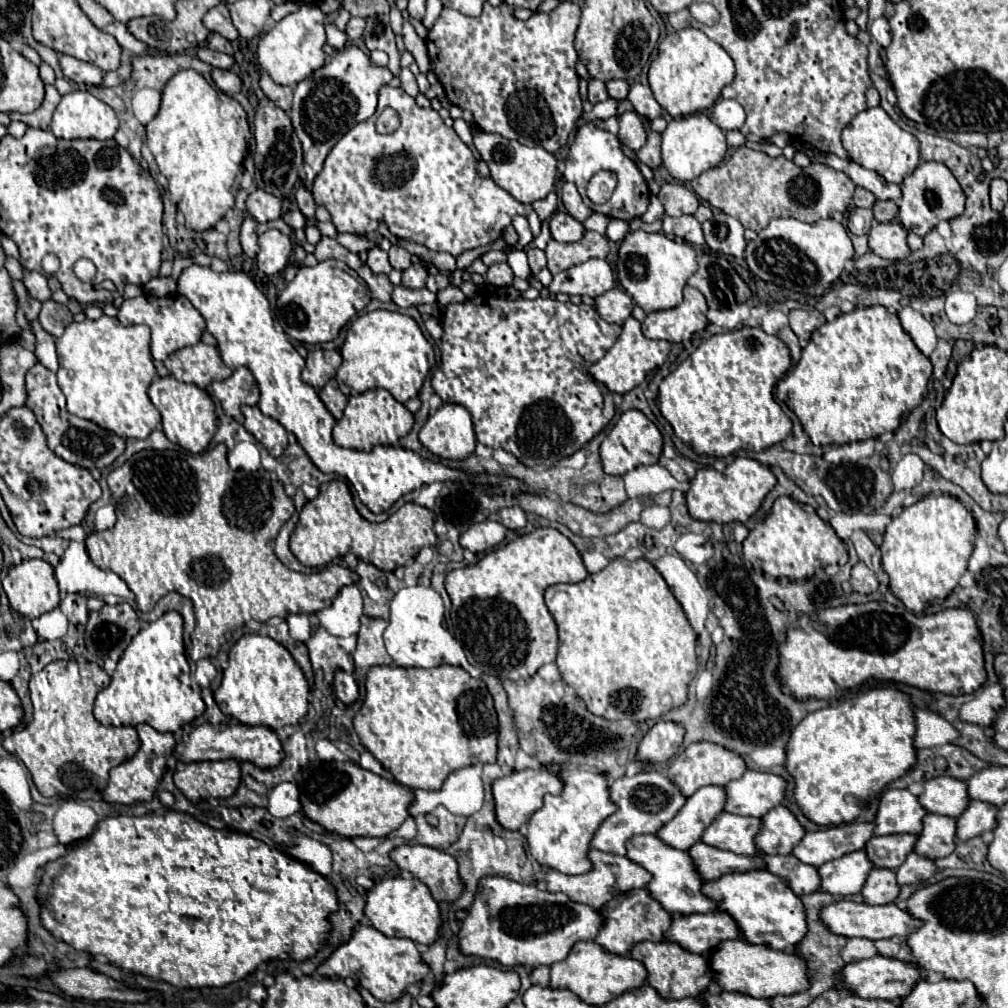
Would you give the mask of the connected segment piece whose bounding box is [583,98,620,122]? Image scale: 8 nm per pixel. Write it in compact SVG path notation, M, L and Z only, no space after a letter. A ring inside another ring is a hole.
M608 98L606 102L596 104L592 112L583 112L583 118L588 122L593 121L594 118L602 118L602 120L606 120L606 118L610 118L610 116L616 116L616 112L618 112L618 104L620 104L620 100L616 100L616 98Z

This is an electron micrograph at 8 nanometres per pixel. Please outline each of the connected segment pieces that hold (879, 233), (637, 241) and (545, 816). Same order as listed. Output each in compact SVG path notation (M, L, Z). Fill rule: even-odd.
M898 222L874 224L868 232L868 244L874 254L886 260L904 260L910 256L910 248L906 244L908 230L904 230Z
M636 230L620 244L618 280L646 314L678 306L682 302L682 288L696 270L698 262L694 248L688 242L670 240L662 232L648 234L644 230Z
M564 770L564 792L560 796L546 794L544 806L532 814L528 822L528 846L530 856L536 858L546 868L558 870L562 874L586 874L594 868L588 858L592 838L600 824L618 810L610 798L610 786L604 774L586 772L586 770Z

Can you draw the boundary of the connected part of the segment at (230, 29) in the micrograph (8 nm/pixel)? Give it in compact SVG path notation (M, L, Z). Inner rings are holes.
M218 4L214 8L210 8L204 16L204 26L212 32L218 32L222 34L224 38L228 40L236 40L238 38L238 30L234 28L232 20L230 20L230 14L226 10L226 4Z

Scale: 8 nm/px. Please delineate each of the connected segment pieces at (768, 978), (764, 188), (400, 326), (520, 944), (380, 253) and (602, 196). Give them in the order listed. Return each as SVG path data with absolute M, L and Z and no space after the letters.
M742 938L722 942L710 956L716 984L728 992L740 992L754 998L774 998L778 994L798 994L810 988L808 964L798 952L782 952L764 944L750 944Z
M740 146L728 162L694 178L692 188L700 198L710 202L710 206L738 218L744 228L760 232L772 218L792 216L802 222L816 222L820 218L830 218L834 212L846 212L856 186L844 172L836 172L824 164L800 168L784 156L770 158L762 150Z
M374 310L358 316L348 328L340 354L342 364L339 370L346 374L344 382L352 392L360 394L372 388L384 388L402 404L418 396L426 374L436 364L434 348L422 334L420 326L410 316L390 310Z
M488 876L478 886L478 896L462 922L460 950L464 954L496 960L502 966L550 966L564 960L580 940L594 940L604 918L598 910L570 900L566 894L538 890L506 876Z
M372 248L368 252L368 258L366 258L366 266L372 270L372 272L382 272L382 274L390 274L392 272L392 266L388 262L388 254L382 250L382 248Z
M600 171L588 182L588 198L594 204L604 204L612 196L617 185L617 177L613 172Z

